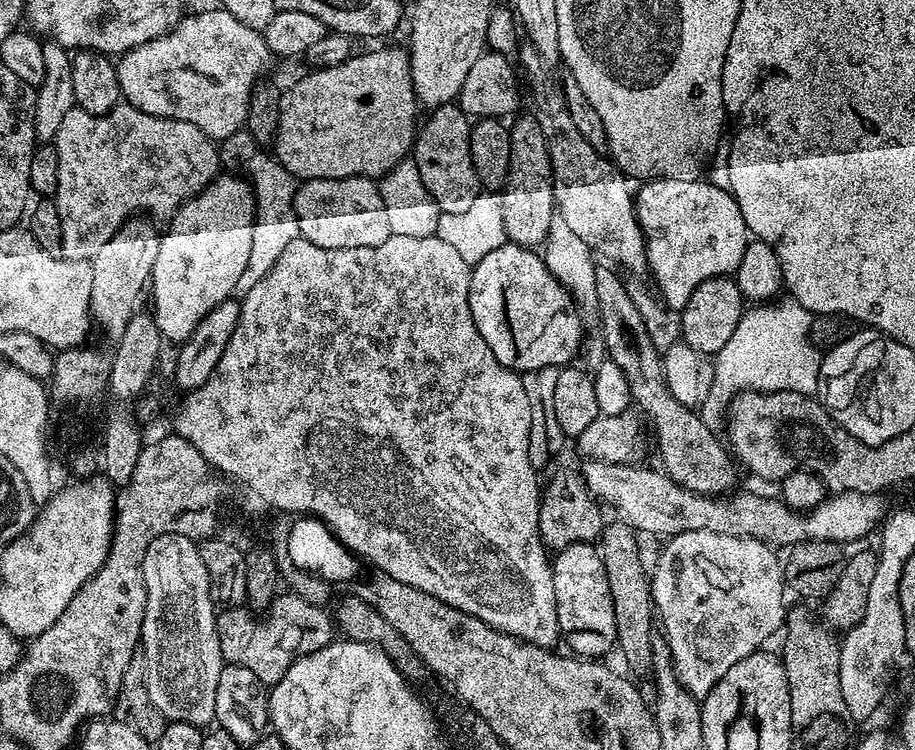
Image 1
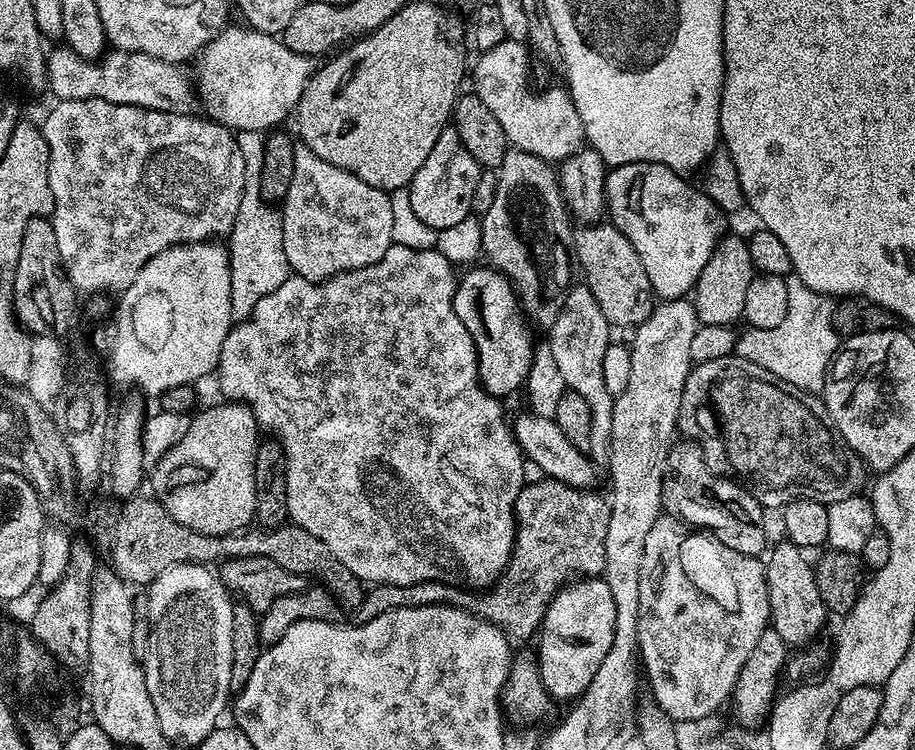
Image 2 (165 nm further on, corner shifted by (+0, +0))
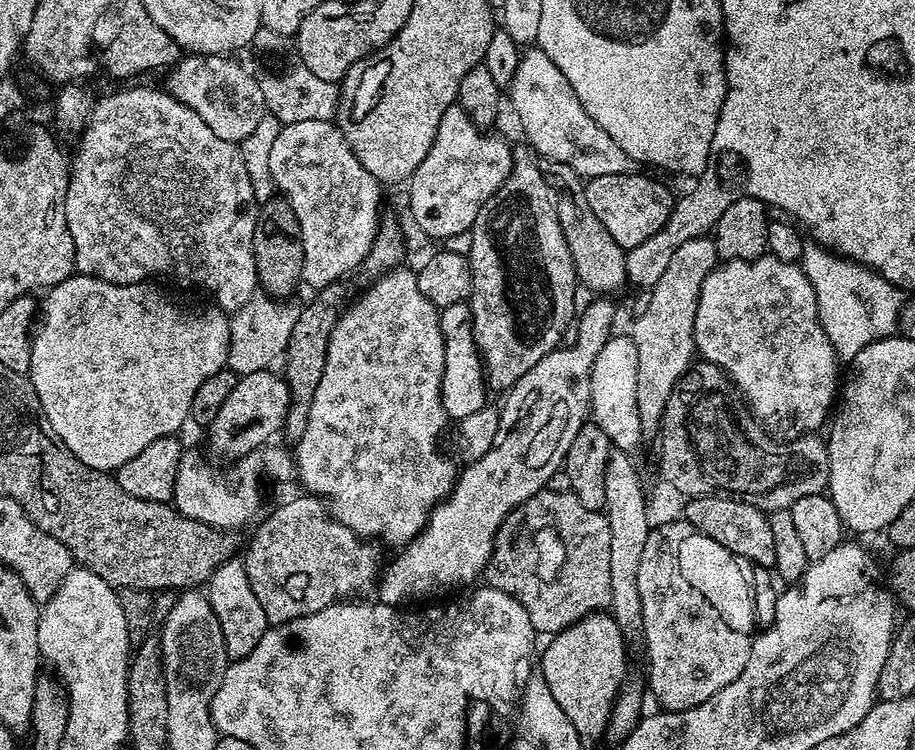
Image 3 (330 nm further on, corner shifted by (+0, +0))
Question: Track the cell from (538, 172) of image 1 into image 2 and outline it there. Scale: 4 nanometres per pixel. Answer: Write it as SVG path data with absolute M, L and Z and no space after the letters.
M512 146L500 163L498 175L500 177L496 180L496 193L493 194L492 201L480 220L480 251L483 259L512 283L512 289L515 290L516 298L520 302L520 311L526 317L527 323L537 324L541 330L547 330L555 322L556 315L564 304L564 296L573 283L572 268L574 272L574 256L569 244L574 228L570 223L570 213L564 207L564 195L560 192L558 172L547 160Z

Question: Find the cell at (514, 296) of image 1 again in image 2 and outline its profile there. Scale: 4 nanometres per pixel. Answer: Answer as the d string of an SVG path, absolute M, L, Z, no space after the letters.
M480 266L469 267L465 271L469 272L459 277L454 294L454 314L462 318L462 326L466 326L466 330L470 330L470 338L474 338L480 385L490 395L505 398L525 387L531 368L534 339L522 323L520 302L512 283L491 266L476 267Z

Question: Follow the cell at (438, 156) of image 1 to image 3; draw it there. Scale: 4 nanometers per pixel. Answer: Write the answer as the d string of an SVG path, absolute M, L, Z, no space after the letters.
M458 106L450 107L438 122L438 134L434 134L434 146L430 154L422 158L422 166L414 170L407 185L408 208L414 214L414 222L426 230L433 241L448 240L469 231L478 218L478 210L506 182L512 169L511 143L507 144L500 136L488 136L485 129L479 128Z

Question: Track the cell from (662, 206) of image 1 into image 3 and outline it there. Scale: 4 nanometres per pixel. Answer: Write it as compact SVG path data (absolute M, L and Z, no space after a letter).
M607 174L601 177L594 177L585 183L587 201L594 210L595 217L602 222L602 226L606 226L606 230L610 232L614 241L618 242L618 246L627 250L634 246L646 242L646 238L650 238L650 234L658 234L658 230L662 230L666 226L666 222L670 218L674 207L674 195L660 180L651 180L647 174Z

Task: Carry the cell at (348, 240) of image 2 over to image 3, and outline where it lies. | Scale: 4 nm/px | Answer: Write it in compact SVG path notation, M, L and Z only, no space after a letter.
M332 120L293 122L283 125L279 130L281 132L273 138L272 145L268 148L268 172L276 183L275 191L290 202L302 230L303 283L308 283L312 290L319 290L343 281L347 272L363 265L382 217L382 185L370 174L370 170L366 170L366 166L362 166L362 162L358 162L354 150Z

